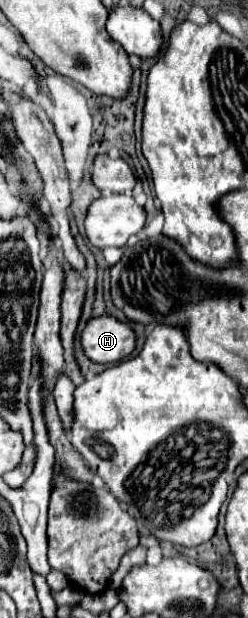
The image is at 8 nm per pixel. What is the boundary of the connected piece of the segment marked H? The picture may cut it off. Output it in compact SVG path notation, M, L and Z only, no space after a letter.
M104 314L88 322L82 332L82 346L90 360L116 364L134 352L136 334L128 322Z

